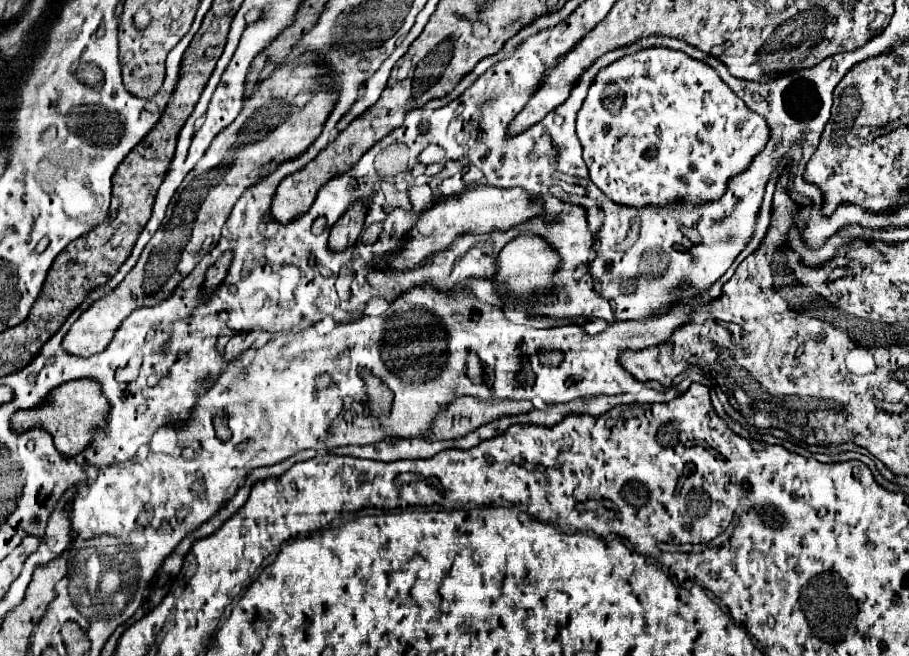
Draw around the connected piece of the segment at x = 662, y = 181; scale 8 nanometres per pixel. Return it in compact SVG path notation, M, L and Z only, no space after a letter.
M648 48L616 60L596 76L578 112L576 134L584 148L582 158L590 170L590 180L612 202L632 208L664 208L676 202L698 206L720 200L728 182L766 148L770 126L764 116L750 112L708 64L670 48Z

